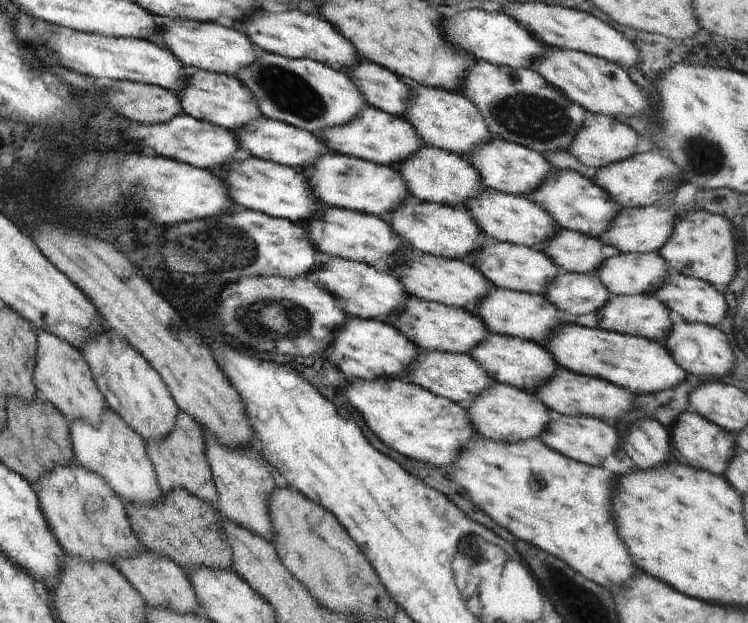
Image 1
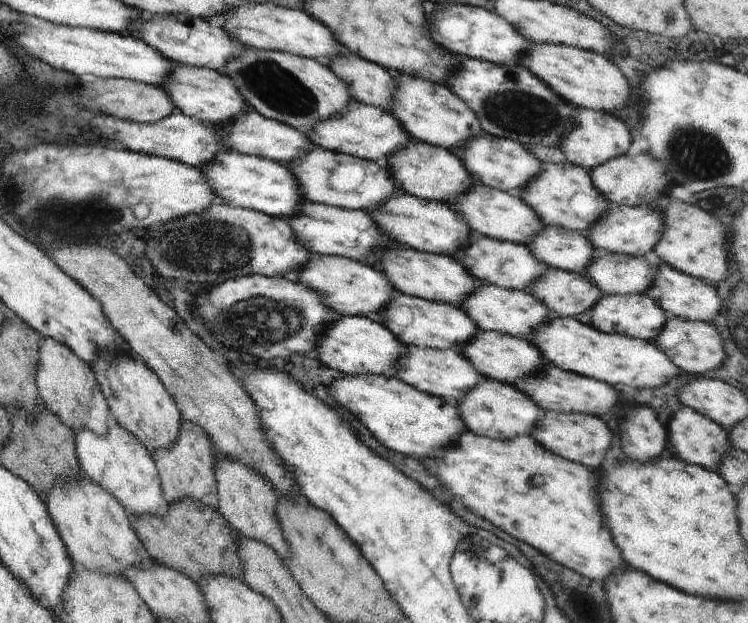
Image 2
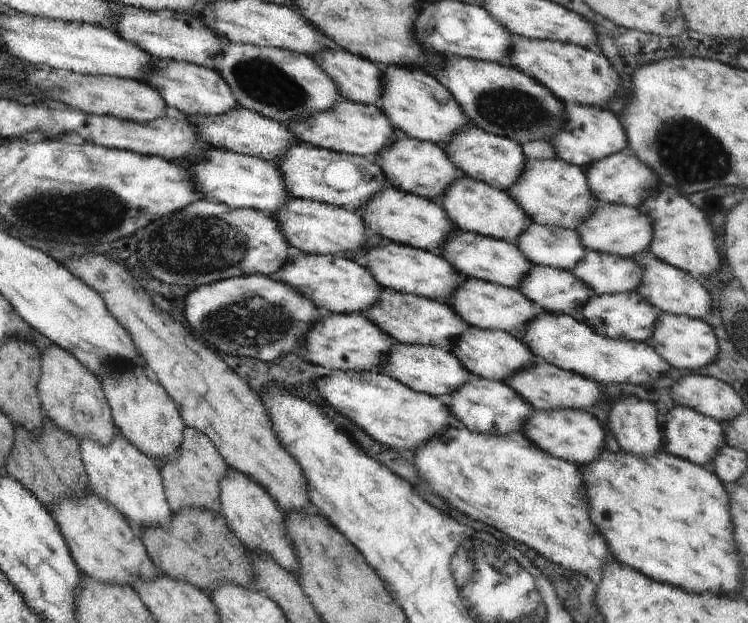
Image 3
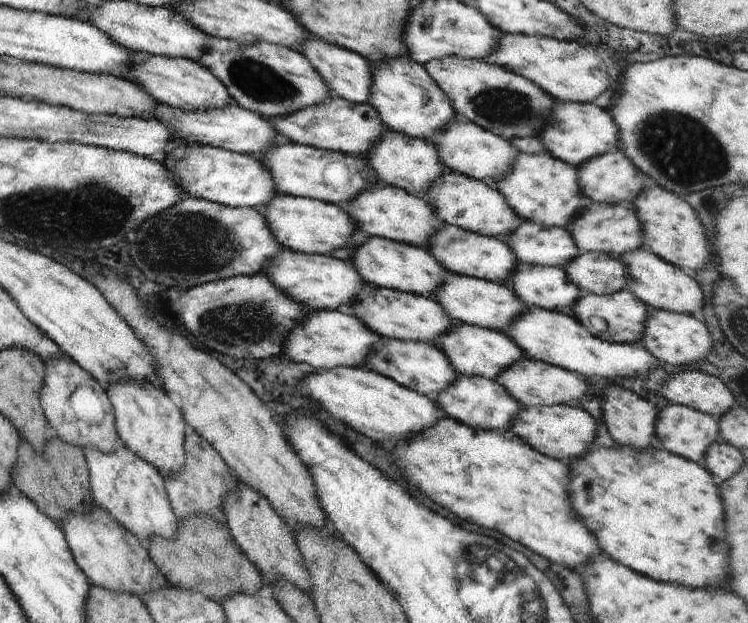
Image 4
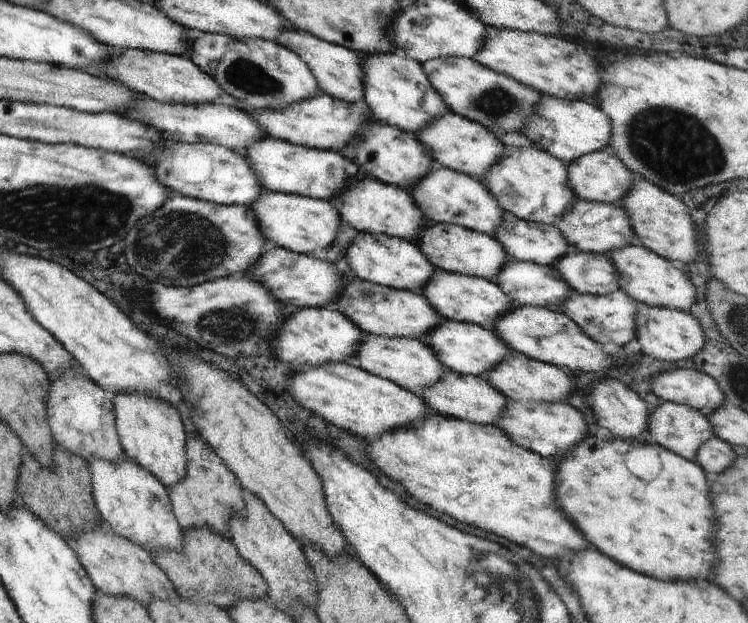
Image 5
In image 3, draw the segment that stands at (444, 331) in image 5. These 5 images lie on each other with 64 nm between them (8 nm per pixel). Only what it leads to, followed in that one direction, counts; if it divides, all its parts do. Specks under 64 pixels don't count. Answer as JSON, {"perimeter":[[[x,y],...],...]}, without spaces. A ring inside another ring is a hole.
{"perimeter":[[[471,324],[466,327],[452,344],[449,350],[458,359],[458,362],[471,375],[478,375],[491,381],[504,381],[514,371],[524,365],[534,362],[535,356],[518,337],[510,332],[481,329]]]}

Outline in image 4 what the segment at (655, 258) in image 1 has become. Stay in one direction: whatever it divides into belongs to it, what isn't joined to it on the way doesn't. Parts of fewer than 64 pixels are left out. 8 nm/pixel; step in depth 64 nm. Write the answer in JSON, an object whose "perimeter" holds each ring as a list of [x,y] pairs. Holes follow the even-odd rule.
{"perimeter":[[[599,252],[578,253],[563,269],[582,294],[612,294],[627,288],[627,270],[618,257]]]}

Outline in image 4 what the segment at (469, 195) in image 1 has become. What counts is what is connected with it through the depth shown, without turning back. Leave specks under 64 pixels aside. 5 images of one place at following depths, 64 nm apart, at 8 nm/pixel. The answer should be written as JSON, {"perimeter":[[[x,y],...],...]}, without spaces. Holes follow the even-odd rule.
{"perimeter":[[[388,127],[366,152],[354,156],[364,159],[372,167],[380,183],[405,190],[415,197],[424,198],[432,182],[439,179],[443,170],[446,169],[439,159],[436,147],[431,142],[412,138],[402,131],[398,132]]]}

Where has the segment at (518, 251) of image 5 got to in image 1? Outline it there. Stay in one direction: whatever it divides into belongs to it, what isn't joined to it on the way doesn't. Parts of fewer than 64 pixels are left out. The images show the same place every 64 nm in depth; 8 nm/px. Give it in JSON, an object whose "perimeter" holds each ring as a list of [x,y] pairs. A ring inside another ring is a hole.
{"perimeter":[[[559,228],[543,252],[563,271],[594,273],[607,258],[602,252],[605,246],[600,238]]]}

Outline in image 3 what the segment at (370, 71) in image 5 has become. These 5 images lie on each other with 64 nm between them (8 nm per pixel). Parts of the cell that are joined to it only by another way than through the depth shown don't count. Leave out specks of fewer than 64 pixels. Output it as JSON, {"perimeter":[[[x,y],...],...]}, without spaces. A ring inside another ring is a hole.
{"perimeter":[[[400,65],[382,67],[383,94],[377,106],[388,117],[396,130],[404,131],[410,138],[444,147],[455,132],[466,125],[474,125],[469,116],[461,111],[457,100],[430,73],[422,69]]]}

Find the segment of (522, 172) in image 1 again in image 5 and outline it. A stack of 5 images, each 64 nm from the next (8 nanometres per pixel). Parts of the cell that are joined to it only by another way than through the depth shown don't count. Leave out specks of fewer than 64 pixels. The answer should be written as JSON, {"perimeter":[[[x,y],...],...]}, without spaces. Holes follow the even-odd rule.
{"perimeter":[[[446,111],[442,116],[435,118],[427,127],[424,127],[423,131],[414,135],[429,152],[432,160],[474,178],[485,173],[496,162],[504,146],[486,127],[452,111]]]}

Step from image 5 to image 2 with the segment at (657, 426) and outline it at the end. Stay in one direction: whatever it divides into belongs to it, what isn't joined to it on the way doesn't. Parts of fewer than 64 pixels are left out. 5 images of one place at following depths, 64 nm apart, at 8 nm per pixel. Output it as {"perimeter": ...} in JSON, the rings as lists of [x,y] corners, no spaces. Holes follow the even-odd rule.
{"perimeter":[[[683,405],[674,412],[666,430],[668,434],[667,454],[687,464],[700,466],[712,472],[719,472],[722,458],[726,456],[728,448],[732,447],[729,430]]]}

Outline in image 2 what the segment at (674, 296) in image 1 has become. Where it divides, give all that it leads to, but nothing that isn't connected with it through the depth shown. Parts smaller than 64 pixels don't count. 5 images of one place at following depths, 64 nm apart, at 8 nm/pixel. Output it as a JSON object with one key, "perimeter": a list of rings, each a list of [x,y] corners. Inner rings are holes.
{"perimeter":[[[665,263],[662,266],[658,266],[656,274],[654,274],[655,282],[652,282],[652,286],[648,288],[648,294],[652,300],[656,300],[656,303],[666,315],[684,318],[692,321],[714,323],[714,320],[720,314],[722,300],[717,295],[716,288],[712,284],[706,284],[702,280],[684,274],[684,272],[678,272],[674,268],[670,268]]]}

